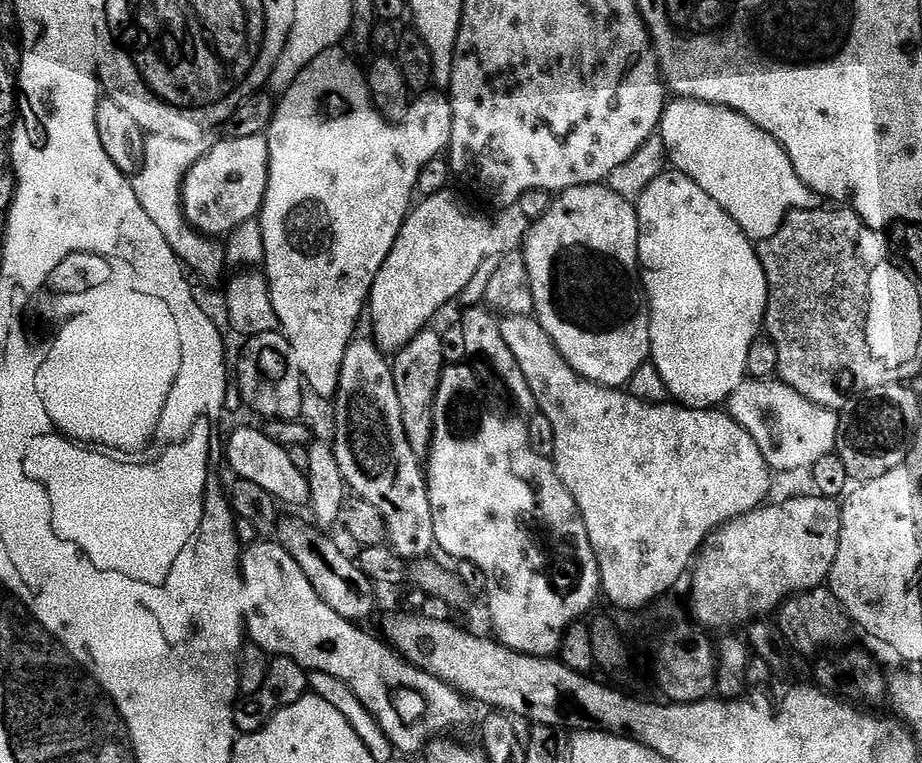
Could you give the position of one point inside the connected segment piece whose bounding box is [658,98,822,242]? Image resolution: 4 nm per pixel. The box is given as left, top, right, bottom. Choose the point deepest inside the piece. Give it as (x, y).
(745, 170)

